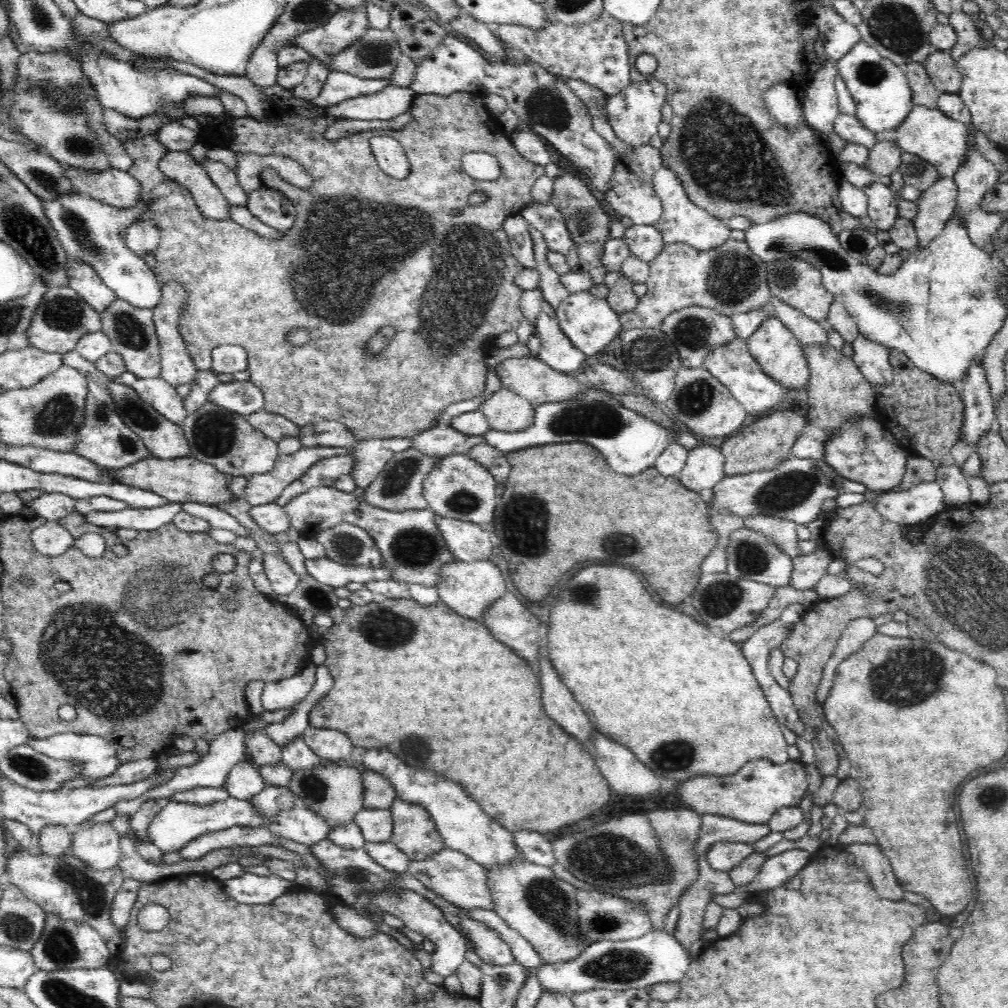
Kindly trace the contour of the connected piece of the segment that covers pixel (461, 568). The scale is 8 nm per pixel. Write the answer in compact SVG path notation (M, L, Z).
M455 559L450 564L442 566L440 580L438 580L436 588L438 589L440 600L445 605L448 605L456 614L478 621L482 619L484 612L494 602L498 602L510 588L510 584L504 582L504 578L500 574L502 572L490 560L462 562Z

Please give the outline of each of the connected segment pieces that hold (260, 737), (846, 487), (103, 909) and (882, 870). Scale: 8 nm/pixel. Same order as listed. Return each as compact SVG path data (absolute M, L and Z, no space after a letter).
M263 730L246 737L245 754L242 760L251 760L254 770L282 761L281 748Z
M790 458L774 470L725 476L712 489L711 507L720 514L731 512L740 518L763 514L786 518L805 525L820 518L822 504L843 492L866 494L868 487L840 476L824 459Z
M26 848L14 851L7 857L4 881L14 884L26 898L39 904L47 913L64 920L75 920L78 924L89 924L108 943L116 932L116 925L110 917L114 896L123 880L123 872L116 866L110 870L94 872L71 851L64 856L33 856Z
M854 843L842 847L856 856L856 864L860 868L866 868L874 890L882 898L902 900L905 890L902 890L902 886L898 886L898 880L892 872L892 866L890 866L888 858L880 852L880 848L876 844Z

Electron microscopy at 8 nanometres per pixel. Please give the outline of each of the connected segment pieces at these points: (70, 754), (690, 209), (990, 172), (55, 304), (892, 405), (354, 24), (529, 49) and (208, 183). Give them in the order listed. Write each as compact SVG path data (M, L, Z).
M66 732L66 734L56 734L56 736L50 736L50 738L42 738L42 740L28 736L28 740L27 745L45 757L84 766L84 772L82 772L82 778L84 779L102 779L111 776L120 766L118 759L116 759L118 754L115 748L106 739L95 734L72 734L71 732Z
M662 166L653 178L655 193L663 206L662 216L654 226L662 233L663 241L665 244L684 242L693 246L696 250L712 250L712 248L722 246L730 237L731 228L723 219L716 218L707 210L696 206L688 198L677 176L678 174L673 170Z
M972 122L967 124L968 127L968 148L967 157L963 165L954 173L953 179L957 184L957 201L954 207L953 216L959 216L963 220L963 225L968 231L970 240L982 250L986 251L986 244L993 234L1001 226L1007 213L1003 212L986 212L981 209L981 200L984 198L985 192L996 186L1000 169L993 162L986 160L978 151L976 143L974 143L974 134L976 128Z
M64 286L64 288L49 288L27 332L31 347L63 355L75 350L77 343L85 335L99 332L102 326L100 314L88 305L88 302L85 302L76 290L70 286Z
M889 349L889 359L893 368L892 384L874 388L879 418L908 454L931 460L937 469L954 465L950 450L959 440L965 411L958 390L953 384L920 370L898 349Z
M365 3L356 10L339 10L324 26L292 38L290 45L302 47L314 60L330 69L338 52L344 52L366 34L369 28L366 6Z
M607 13L579 27L567 27L560 21L549 21L544 28L532 30L518 24L493 27L500 41L513 52L523 54L535 66L558 76L577 79L595 86L608 97L620 94L631 84L629 50L624 38L623 23Z
M188 151L168 152L158 162L158 169L171 182L188 189L195 198L200 213L214 220L228 220L231 204L209 177L206 169Z

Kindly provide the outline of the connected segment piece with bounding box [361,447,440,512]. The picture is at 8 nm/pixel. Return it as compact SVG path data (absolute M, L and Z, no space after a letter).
M414 447L393 454L392 458L386 463L384 470L378 474L378 478L364 490L361 498L366 499L366 502L372 504L372 506L396 512L428 509L428 501L423 495L423 484L426 476L434 468L437 468L439 460L438 457L421 453Z

